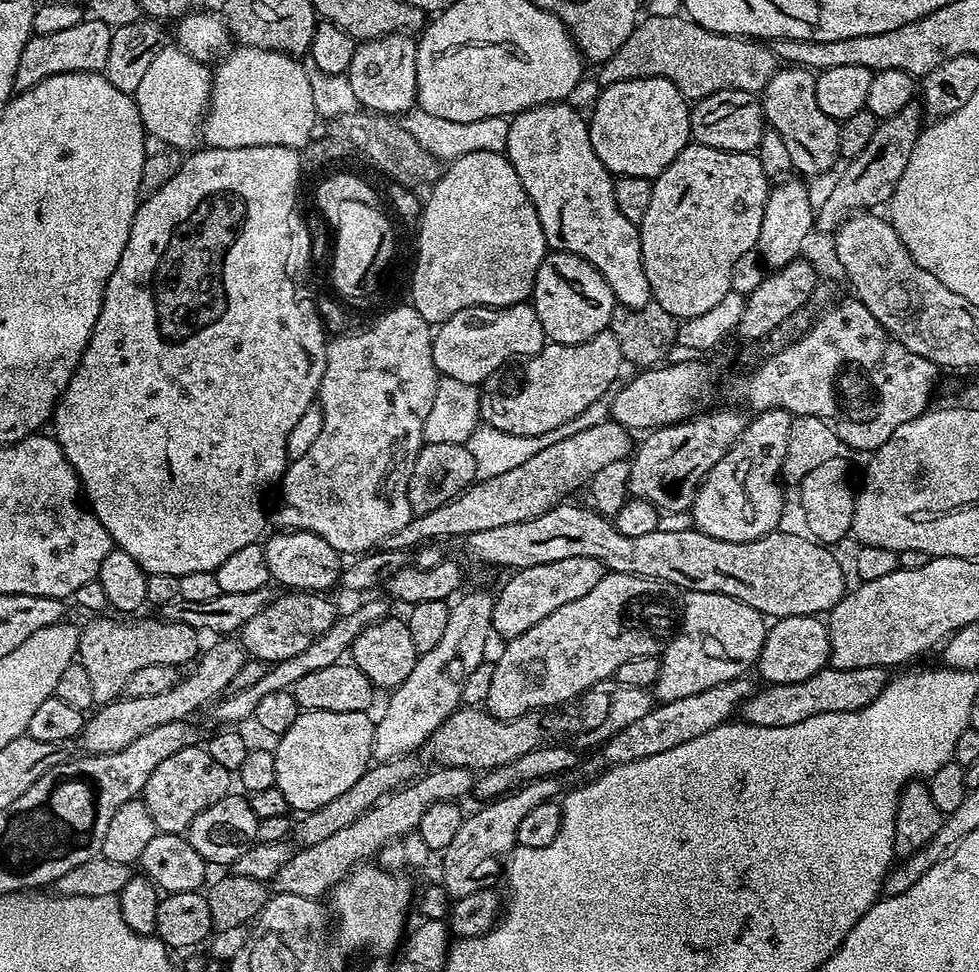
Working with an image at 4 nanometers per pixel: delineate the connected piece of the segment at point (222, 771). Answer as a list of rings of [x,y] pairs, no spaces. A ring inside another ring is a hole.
[[[195,744],[170,754],[170,758],[165,758],[154,769],[154,774],[146,778],[142,799],[150,818],[154,818],[157,832],[184,834],[187,833],[190,822],[194,822],[202,810],[214,806],[214,802],[233,791],[232,784],[234,788],[233,773],[228,772],[226,766],[214,762],[207,747]]]

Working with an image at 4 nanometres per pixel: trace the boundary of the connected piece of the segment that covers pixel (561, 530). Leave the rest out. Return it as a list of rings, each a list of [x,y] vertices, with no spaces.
[[[565,502],[556,504],[546,514],[530,518],[526,522],[514,522],[514,526],[493,526],[490,530],[478,530],[478,534],[462,537],[464,548],[476,560],[493,564],[496,568],[519,570],[546,562],[562,562],[562,558],[598,558],[610,572],[645,576],[651,580],[664,580],[684,592],[713,592],[738,598],[746,606],[754,606],[766,618],[781,616],[820,616],[832,611],[844,597],[844,568],[831,547],[825,546],[807,535],[777,530],[750,542],[722,542],[692,528],[686,530],[659,530],[630,538],[616,529],[607,516],[601,516],[591,506]]]

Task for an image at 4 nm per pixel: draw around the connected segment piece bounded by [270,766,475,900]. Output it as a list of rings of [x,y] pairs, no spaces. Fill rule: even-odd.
[[[435,767],[432,772],[417,777],[411,784],[397,788],[375,804],[362,818],[350,822],[346,830],[338,830],[326,842],[318,842],[309,848],[293,851],[291,858],[274,874],[270,882],[273,893],[285,892],[298,894],[307,900],[320,900],[325,897],[334,885],[347,876],[353,868],[371,861],[383,851],[386,845],[415,833],[420,825],[422,815],[434,804],[459,801],[460,797],[469,794],[475,787],[475,775],[466,767]]]

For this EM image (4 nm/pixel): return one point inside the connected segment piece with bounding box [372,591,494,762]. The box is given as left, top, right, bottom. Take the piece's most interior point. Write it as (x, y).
(433, 690)

